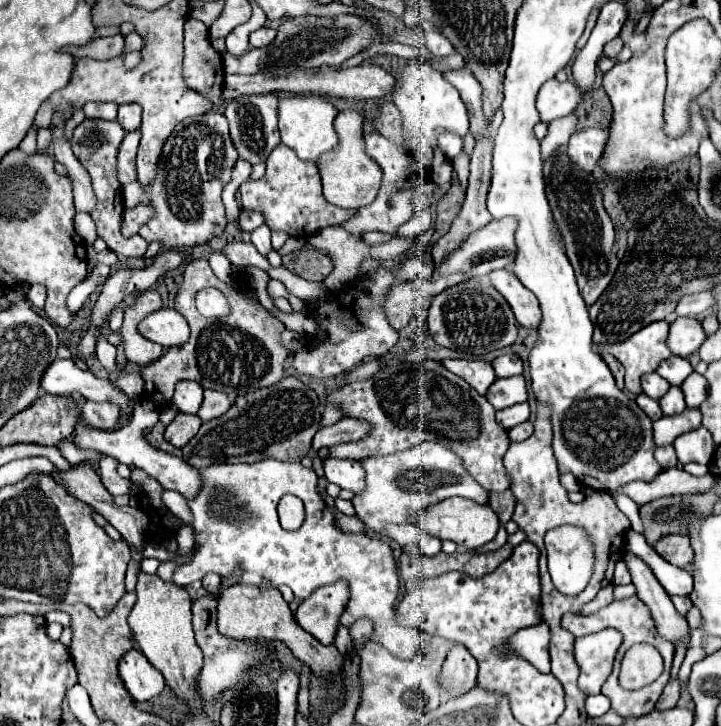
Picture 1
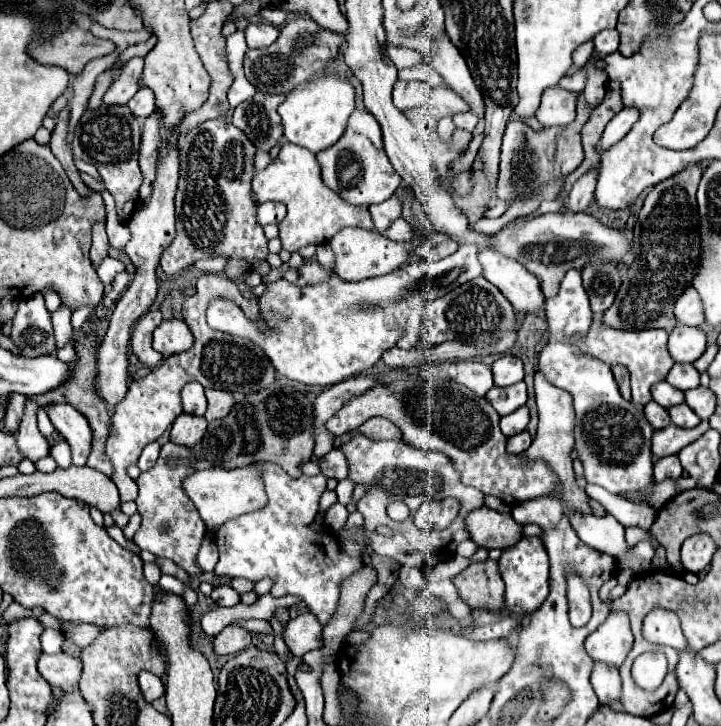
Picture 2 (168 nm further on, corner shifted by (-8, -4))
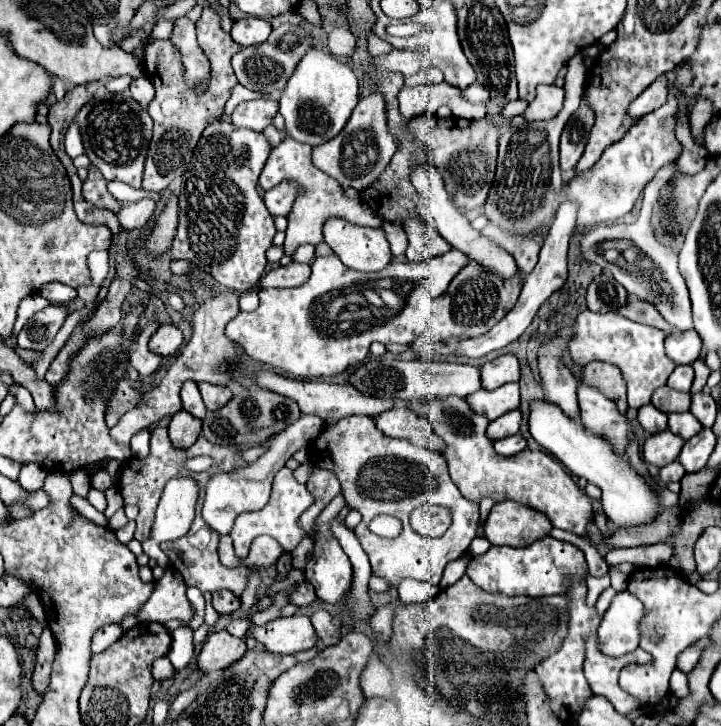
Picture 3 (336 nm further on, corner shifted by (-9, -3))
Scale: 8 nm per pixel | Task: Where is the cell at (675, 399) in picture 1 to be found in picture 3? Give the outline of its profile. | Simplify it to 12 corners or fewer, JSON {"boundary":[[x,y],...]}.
{"boundary":[[690,412],[670,414],[668,430],[690,440],[702,424]]}

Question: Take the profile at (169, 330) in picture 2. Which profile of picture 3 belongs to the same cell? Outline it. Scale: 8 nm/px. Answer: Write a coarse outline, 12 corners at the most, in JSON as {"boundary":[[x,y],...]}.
{"boundary":[[164,324],[152,334],[150,350],[160,356],[174,356],[182,332]]}

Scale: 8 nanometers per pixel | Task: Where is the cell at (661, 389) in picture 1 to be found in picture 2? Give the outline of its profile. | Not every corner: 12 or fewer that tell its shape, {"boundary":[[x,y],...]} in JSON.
{"boundary":[[667,381],[653,385],[651,393],[663,407],[683,403],[683,391]]}

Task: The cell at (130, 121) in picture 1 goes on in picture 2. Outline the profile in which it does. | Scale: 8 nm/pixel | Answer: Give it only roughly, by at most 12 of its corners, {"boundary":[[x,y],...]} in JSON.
{"boundary":[[139,89],[127,105],[135,117],[155,111],[153,91]]}

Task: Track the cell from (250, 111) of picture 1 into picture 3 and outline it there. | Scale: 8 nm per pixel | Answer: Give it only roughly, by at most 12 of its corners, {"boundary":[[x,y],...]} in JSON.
{"boundary":[[240,102],[232,124],[262,132],[272,124],[278,102]]}

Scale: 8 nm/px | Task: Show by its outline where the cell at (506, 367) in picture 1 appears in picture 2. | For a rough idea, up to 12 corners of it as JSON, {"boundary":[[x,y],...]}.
{"boundary":[[513,355],[493,363],[495,385],[507,387],[523,379],[523,363]]}

